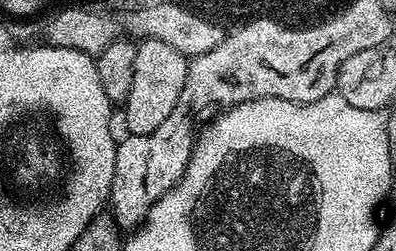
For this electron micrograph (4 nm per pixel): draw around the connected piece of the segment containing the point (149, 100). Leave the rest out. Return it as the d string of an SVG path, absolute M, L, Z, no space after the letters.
M147 38L139 41L137 47L136 68L132 68L132 88L124 103L125 129L132 134L147 134L156 132L156 128L160 128L160 124L164 124L164 120L168 120L168 116L178 107L188 58L159 39Z

